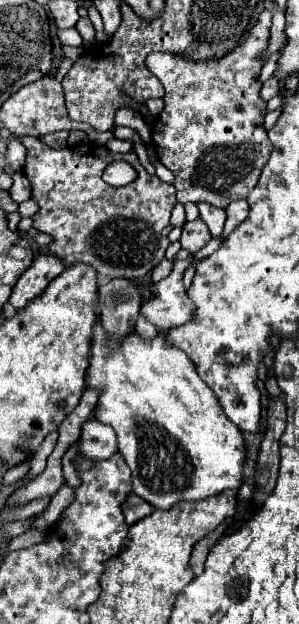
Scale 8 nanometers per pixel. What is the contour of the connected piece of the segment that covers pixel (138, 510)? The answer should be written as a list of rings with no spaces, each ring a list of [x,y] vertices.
[[[131,493],[131,497],[127,497],[127,501],[123,503],[123,515],[125,515],[125,519],[127,519],[129,525],[137,523],[139,519],[143,519],[143,517],[147,517],[147,515],[151,515],[151,513],[153,513],[153,507],[151,507],[147,501],[143,501],[141,497],[135,497],[133,493]]]

